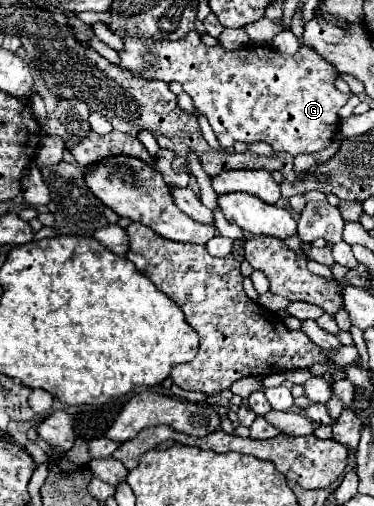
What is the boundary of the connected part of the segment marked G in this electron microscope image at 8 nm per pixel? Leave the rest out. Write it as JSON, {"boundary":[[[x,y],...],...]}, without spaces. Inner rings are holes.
{"boundary":[[[192,29],[190,35],[178,41],[162,43],[124,37],[124,53],[120,57],[122,69],[138,71],[144,79],[182,83],[198,113],[212,125],[222,147],[232,147],[236,141],[264,141],[274,151],[292,155],[320,151],[332,143],[338,129],[338,111],[352,95],[334,87],[338,75],[334,65],[310,47],[302,47],[296,55],[282,55],[258,45],[224,53],[218,45],[204,45]]]}

